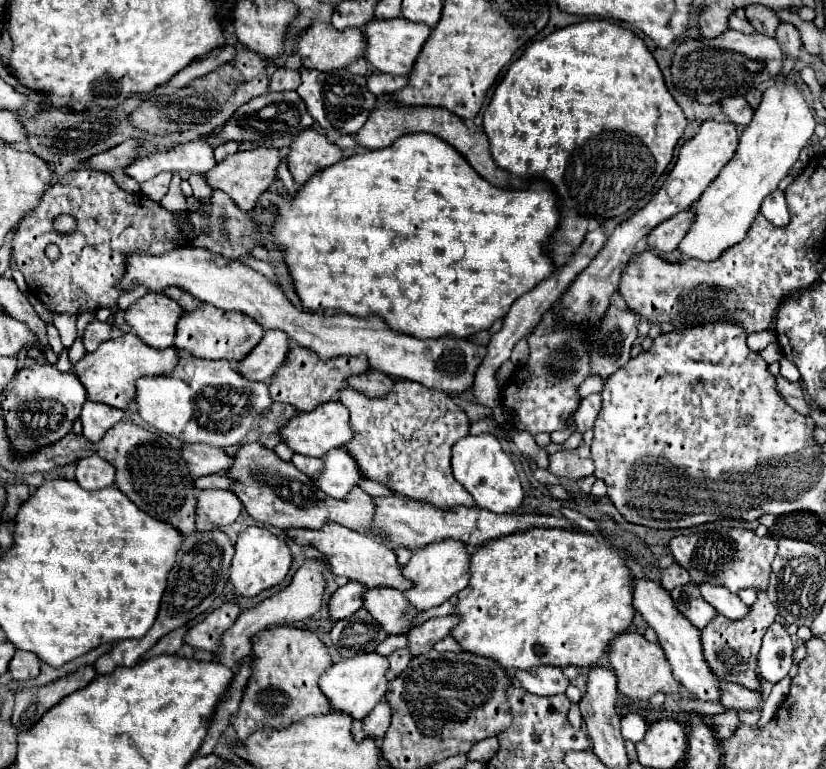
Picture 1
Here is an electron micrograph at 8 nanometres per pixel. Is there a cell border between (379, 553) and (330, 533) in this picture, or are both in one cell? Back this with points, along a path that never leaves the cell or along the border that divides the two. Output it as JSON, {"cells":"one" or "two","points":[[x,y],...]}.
{"cells":"one","points":[[353,548]]}

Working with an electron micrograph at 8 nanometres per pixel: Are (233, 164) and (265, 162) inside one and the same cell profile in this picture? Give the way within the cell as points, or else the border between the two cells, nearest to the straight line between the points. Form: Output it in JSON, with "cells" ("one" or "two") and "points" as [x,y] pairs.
{"cells":"one","points":[[249,163]]}

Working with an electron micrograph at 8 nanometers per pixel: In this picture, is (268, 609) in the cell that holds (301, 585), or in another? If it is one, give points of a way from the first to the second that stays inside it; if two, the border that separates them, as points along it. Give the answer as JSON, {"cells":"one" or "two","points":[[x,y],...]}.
{"cells":"one","points":[[287,601]]}

